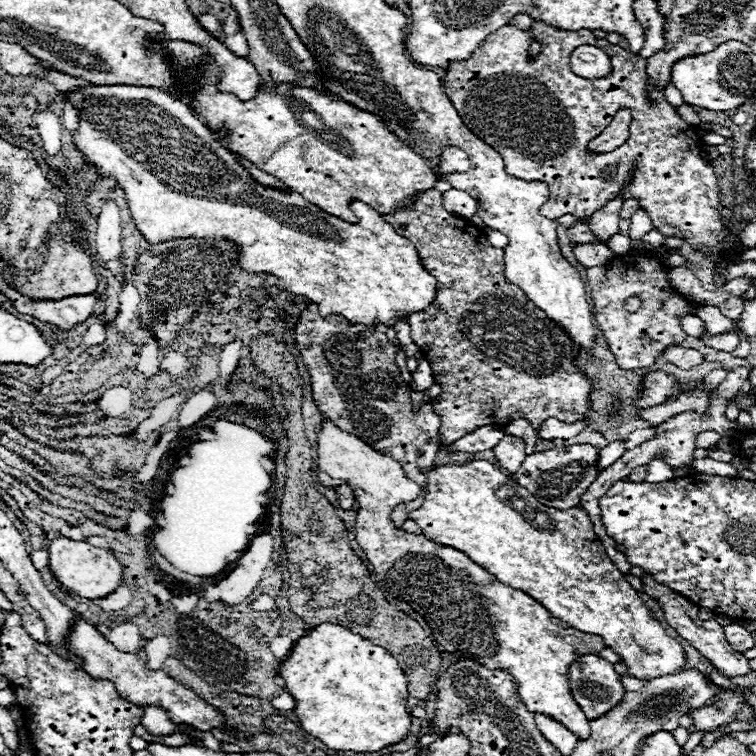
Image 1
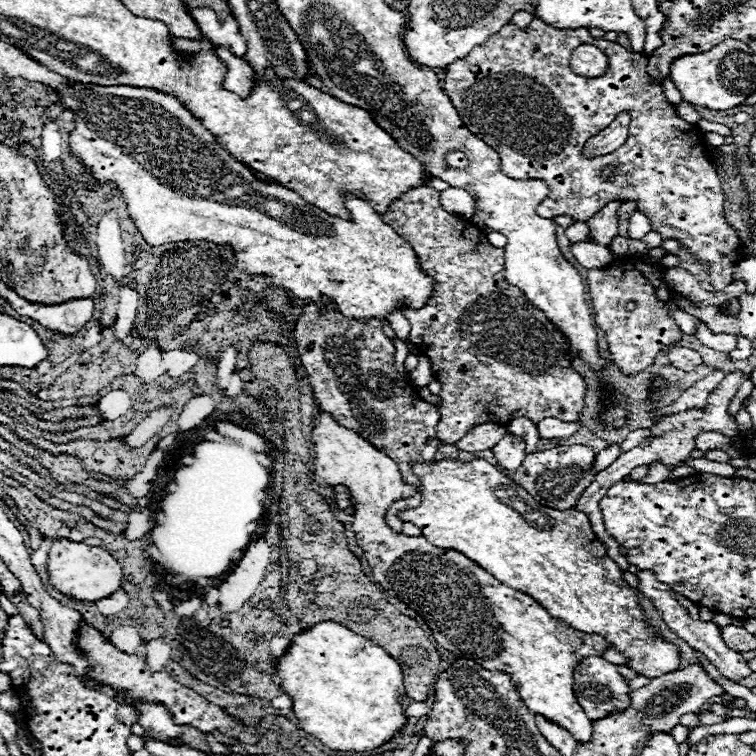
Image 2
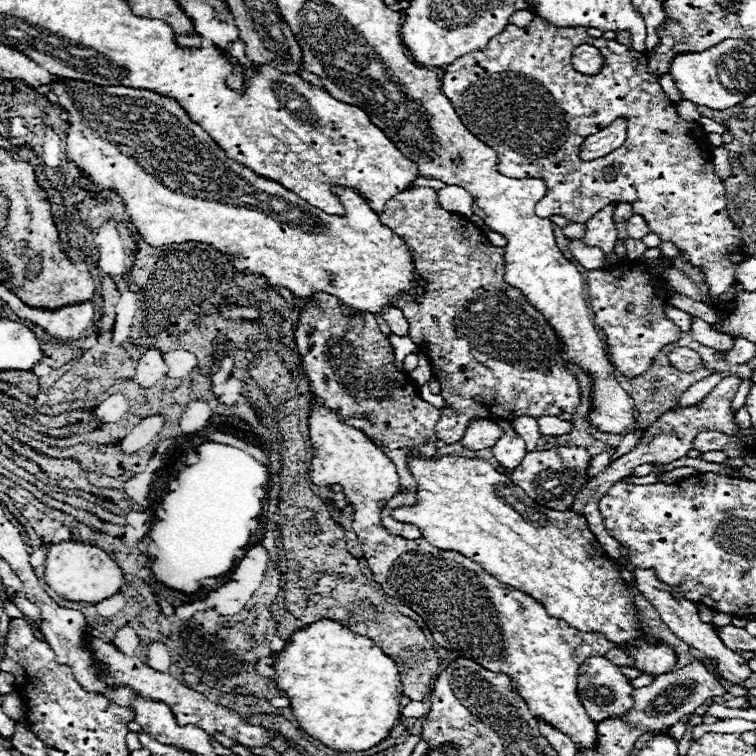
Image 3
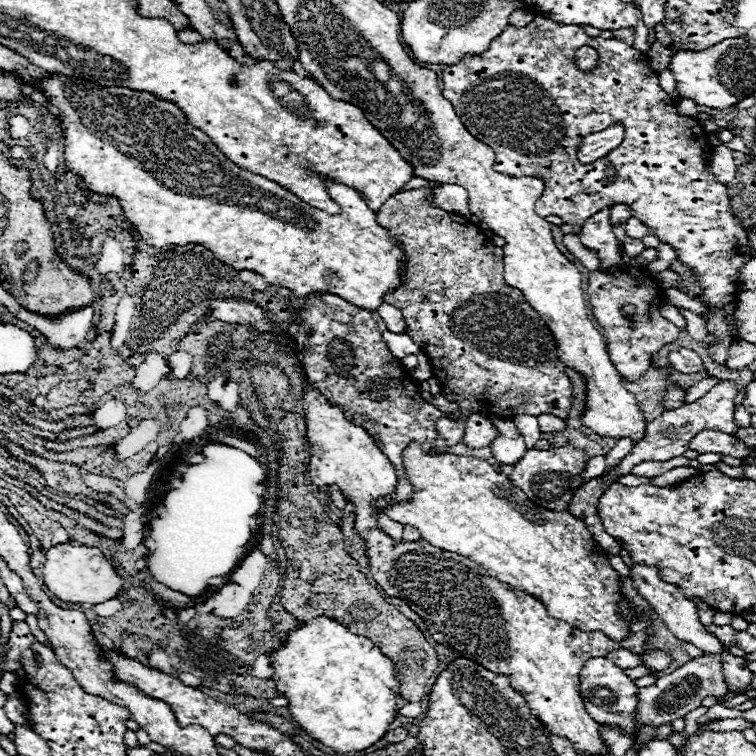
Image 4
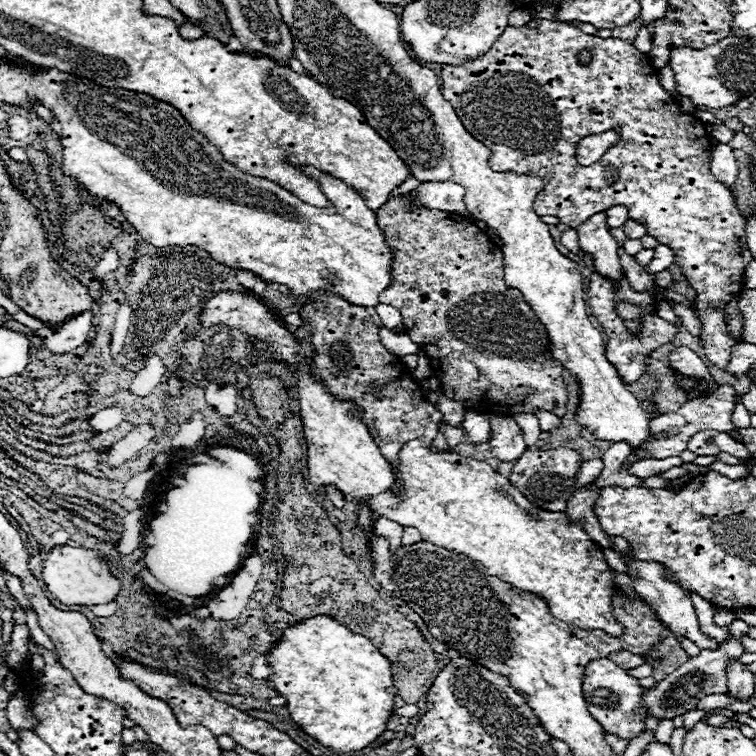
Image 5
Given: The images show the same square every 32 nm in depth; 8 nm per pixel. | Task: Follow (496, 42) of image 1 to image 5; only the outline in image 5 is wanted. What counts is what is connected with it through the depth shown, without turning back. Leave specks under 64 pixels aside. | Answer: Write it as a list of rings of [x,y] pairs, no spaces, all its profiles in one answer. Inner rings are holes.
[[[532,18],[520,28],[508,26],[482,58],[462,66],[444,64],[442,94],[454,106],[456,116],[460,116],[468,132],[492,148],[492,168],[532,174],[544,180],[544,192],[538,192],[534,200],[534,212],[538,216],[556,216],[562,224],[578,228],[596,212],[622,204],[628,208],[628,218],[642,224],[648,236],[670,246],[676,256],[674,262],[696,290],[694,314],[702,322],[700,344],[704,354],[714,366],[728,366],[732,348],[744,340],[744,320],[740,320],[738,314],[738,300],[744,290],[744,268],[752,262],[744,234],[746,220],[736,208],[730,190],[710,172],[714,144],[706,126],[692,114],[674,112],[680,110],[680,104],[660,86],[658,72],[652,68],[648,54],[620,38],[598,38],[570,24]],[[580,50],[592,52],[590,64],[580,64]],[[606,130],[618,130],[620,140],[606,150],[602,160],[592,166],[580,166],[576,162],[578,142],[584,136],[602,134]]]

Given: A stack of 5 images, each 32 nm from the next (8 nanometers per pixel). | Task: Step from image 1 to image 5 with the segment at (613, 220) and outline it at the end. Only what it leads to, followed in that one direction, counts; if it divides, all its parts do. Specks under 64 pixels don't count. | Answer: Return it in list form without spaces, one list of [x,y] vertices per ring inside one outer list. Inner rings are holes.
[[[598,212],[596,216],[590,216],[586,224],[576,228],[576,232],[580,250],[594,260],[596,272],[600,272],[600,276],[608,276],[608,280],[620,280],[622,268],[618,262],[618,244],[610,236],[606,214]]]

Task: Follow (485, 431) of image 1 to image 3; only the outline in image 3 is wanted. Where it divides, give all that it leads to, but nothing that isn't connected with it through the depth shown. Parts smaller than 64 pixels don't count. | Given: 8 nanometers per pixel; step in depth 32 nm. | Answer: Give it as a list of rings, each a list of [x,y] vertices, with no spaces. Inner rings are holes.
[[[472,420],[460,444],[468,450],[482,450],[482,448],[494,446],[494,442],[500,436],[502,436],[502,430],[492,420]]]

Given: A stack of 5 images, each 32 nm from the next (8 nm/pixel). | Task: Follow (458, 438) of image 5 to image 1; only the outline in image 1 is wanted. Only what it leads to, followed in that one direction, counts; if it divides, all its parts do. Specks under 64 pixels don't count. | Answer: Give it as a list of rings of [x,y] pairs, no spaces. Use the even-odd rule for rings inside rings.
[[[424,190],[416,196],[416,202],[410,206],[410,208],[404,208],[404,210],[396,210],[394,214],[388,214],[384,216],[384,220],[388,220],[388,224],[392,224],[392,228],[396,228],[396,232],[400,236],[404,236],[406,240],[410,240],[412,244],[416,244],[416,252],[420,256],[420,262],[424,264],[424,268],[428,268],[428,272],[432,272],[432,276],[436,276],[436,280],[440,278],[440,288],[436,288],[436,302],[432,302],[432,308],[426,308],[424,312],[412,312],[412,316],[408,316],[410,320],[410,326],[412,326],[412,342],[420,348],[420,352],[430,360],[432,364],[432,372],[434,374],[434,380],[442,386],[442,392],[438,396],[438,400],[434,402],[434,412],[440,416],[440,428],[438,428],[438,438],[442,444],[454,444],[458,438],[462,438],[464,434],[470,434],[472,430],[476,430],[478,426],[486,426],[486,424],[498,424],[498,426],[508,426],[512,420],[518,420],[518,418],[526,418],[536,430],[540,430],[540,424],[554,416],[558,418],[560,422],[578,422],[586,416],[586,410],[588,410],[588,392],[592,388],[592,380],[588,376],[584,376],[576,366],[576,354],[578,350],[574,348],[572,340],[568,338],[568,334],[556,326],[552,320],[546,318],[546,314],[542,310],[538,310],[528,298],[526,294],[504,280],[504,250],[502,248],[494,248],[490,246],[486,234],[476,228],[470,220],[466,222],[464,218],[456,216],[456,214],[450,214],[444,210],[442,206],[442,194],[438,190]]]

